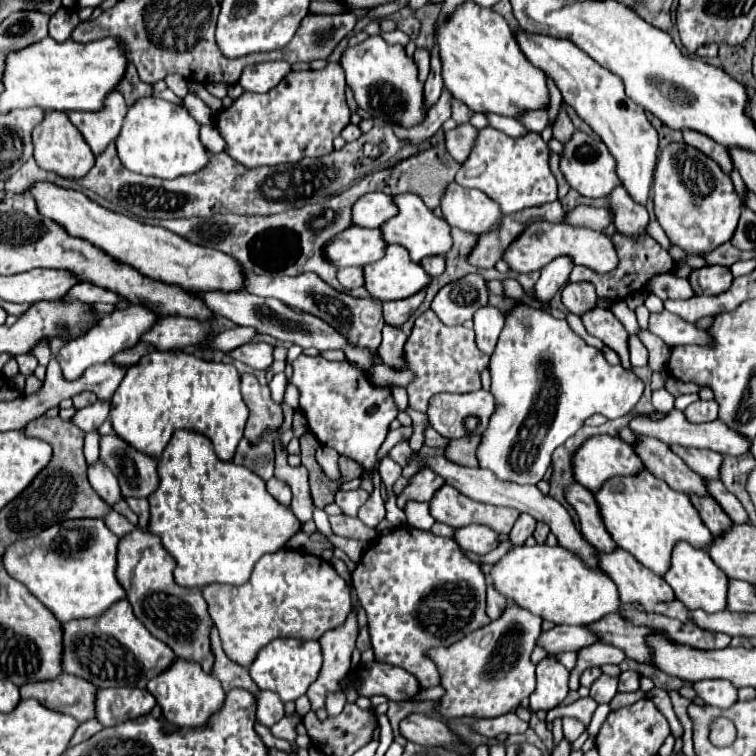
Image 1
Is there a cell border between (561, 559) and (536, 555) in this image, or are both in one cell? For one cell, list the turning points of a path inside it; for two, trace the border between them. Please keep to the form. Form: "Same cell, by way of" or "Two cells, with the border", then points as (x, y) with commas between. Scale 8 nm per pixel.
Same cell, by way of (548, 558)

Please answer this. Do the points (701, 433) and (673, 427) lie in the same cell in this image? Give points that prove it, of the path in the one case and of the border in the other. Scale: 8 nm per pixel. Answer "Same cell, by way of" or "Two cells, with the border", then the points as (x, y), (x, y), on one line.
Same cell, by way of (687, 427)

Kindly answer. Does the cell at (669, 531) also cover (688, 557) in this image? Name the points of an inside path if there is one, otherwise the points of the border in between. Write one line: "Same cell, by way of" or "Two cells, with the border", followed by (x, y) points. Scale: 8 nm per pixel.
Two cells, with the border (664, 577), (670, 569), (671, 555), (674, 551), (674, 546), (678, 542), (687, 542), (694, 546), (695, 549), (707, 550)

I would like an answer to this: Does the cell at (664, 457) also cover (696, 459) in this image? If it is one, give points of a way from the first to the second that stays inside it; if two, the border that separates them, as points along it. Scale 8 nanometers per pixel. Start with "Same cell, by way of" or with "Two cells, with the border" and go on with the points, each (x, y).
Two cells, with the border (671, 447), (695, 473), (701, 474), (707, 481)

